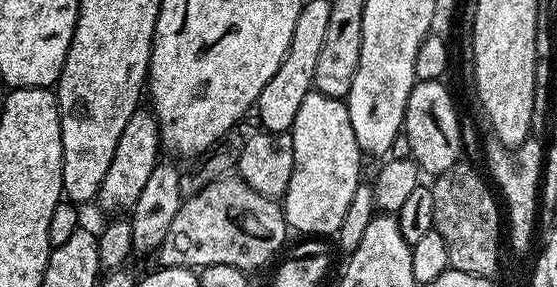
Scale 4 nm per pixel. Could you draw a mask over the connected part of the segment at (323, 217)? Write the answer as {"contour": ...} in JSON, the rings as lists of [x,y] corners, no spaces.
{"contour":[[[317,91],[309,93],[304,103],[300,103],[300,111],[296,111],[292,136],[294,166],[284,194],[286,224],[298,233],[337,234],[340,223],[344,223],[348,203],[356,195],[364,162],[356,135],[352,135],[345,100]]]}

